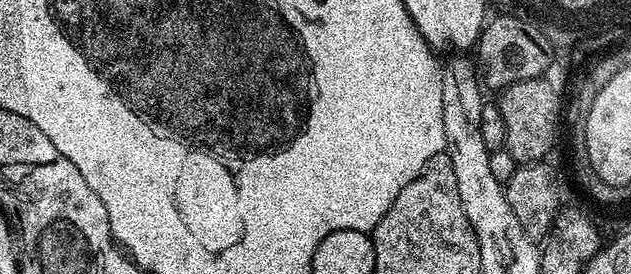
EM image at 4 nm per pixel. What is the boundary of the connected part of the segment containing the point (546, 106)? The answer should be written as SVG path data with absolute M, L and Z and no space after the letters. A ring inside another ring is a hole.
M544 77L530 81L518 81L499 92L498 106L502 121L506 121L504 147L515 158L517 164L527 165L547 160L556 143L556 130L562 127L562 100Z

